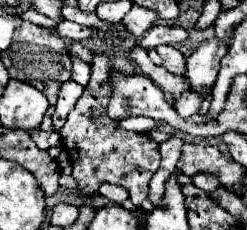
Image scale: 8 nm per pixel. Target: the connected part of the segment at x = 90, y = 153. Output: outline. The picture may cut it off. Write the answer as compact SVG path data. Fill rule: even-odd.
M96 54L96 60L92 62L90 82L84 88L84 94L78 98L74 110L68 114L60 136L72 160L72 176L76 178L82 194L98 194L98 186L102 182L120 184L130 192L132 202L140 206L148 198L148 182L160 166L158 142L150 140L146 134L122 132L116 128L116 120L110 120L106 116L104 106L108 104L110 96L108 68L136 72L136 66L128 58L108 58L104 54Z

